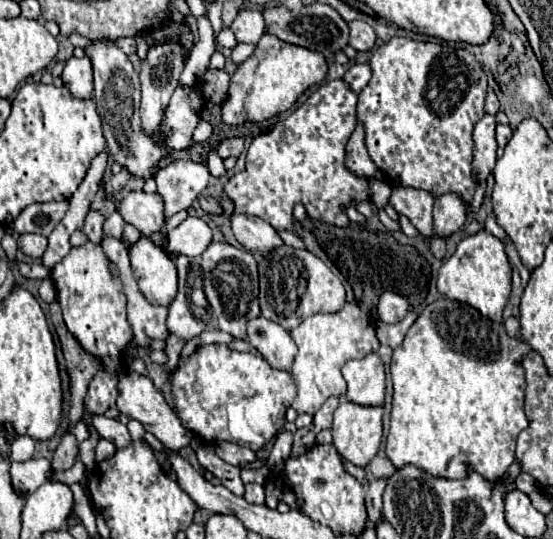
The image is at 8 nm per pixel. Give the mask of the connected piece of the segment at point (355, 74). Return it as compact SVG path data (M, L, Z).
M355 63L355 65L351 65L343 79L349 83L349 87L353 87L355 93L359 93L369 83L369 79L371 79L369 63Z

